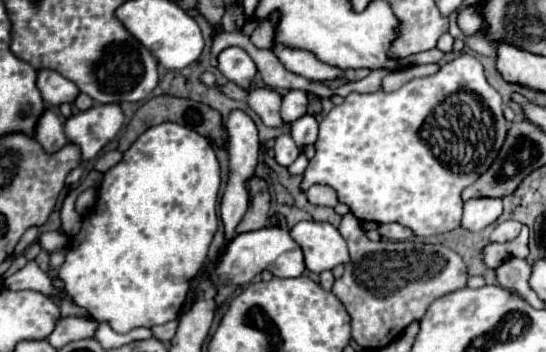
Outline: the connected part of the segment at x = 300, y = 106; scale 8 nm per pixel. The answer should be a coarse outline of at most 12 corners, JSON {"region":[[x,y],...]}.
{"region":[[289,90],[283,96],[281,118],[293,122],[307,112],[307,92]]}

